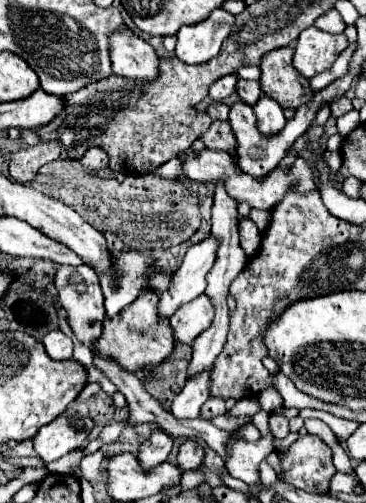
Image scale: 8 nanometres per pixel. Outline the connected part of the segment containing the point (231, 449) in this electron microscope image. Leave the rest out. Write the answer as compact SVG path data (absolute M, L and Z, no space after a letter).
M238 429L230 433L230 439L226 443L226 469L232 477L248 483L258 485L258 465L266 459L266 455L274 449L270 439L260 439L256 443L250 443L246 439L238 439Z

